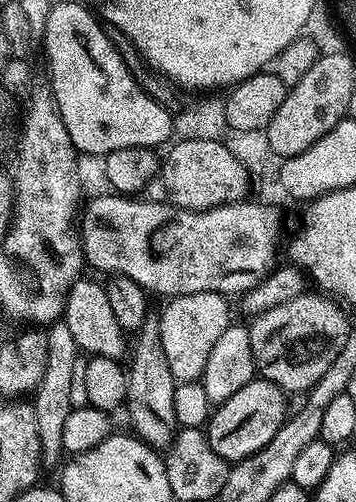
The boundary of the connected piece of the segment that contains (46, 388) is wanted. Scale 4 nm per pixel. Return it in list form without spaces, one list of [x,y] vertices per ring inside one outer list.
[[[57,322],[45,332],[47,338],[47,370],[43,372],[43,382],[39,382],[36,392],[31,396],[31,407],[35,414],[35,426],[39,430],[39,446],[41,447],[41,463],[62,463],[61,456],[65,452],[63,446],[63,422],[67,422],[67,414],[74,408],[71,402],[71,381],[75,374],[75,358],[79,349],[68,326]]]

